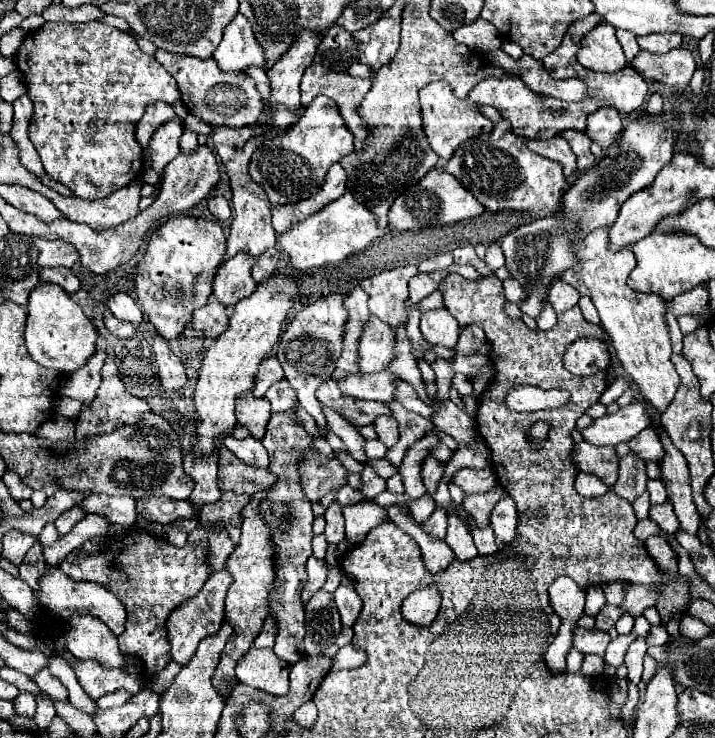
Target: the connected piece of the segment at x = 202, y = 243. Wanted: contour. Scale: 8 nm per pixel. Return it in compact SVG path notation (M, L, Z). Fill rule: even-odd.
M191 216L169 218L149 238L147 252L139 264L135 278L137 300L141 310L167 340L183 336L183 330L193 320L193 310L207 304L211 284L225 256L225 234L217 222Z

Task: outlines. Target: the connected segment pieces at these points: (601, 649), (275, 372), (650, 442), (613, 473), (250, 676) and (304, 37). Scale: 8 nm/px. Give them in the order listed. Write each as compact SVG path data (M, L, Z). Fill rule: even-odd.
M573 628L573 646L577 650L581 650L583 654L597 654L597 656L605 656L607 644L611 642L607 632L599 632L599 630L583 630L583 628Z
M275 356L271 358L265 358L261 364L259 364L259 372L257 372L257 382L255 382L255 390L253 394L257 398L265 396L265 392L275 384L283 380L283 368L279 364L279 360Z
M645 428L643 432L639 432L635 438L631 438L627 442L627 446L629 446L631 454L635 454L641 460L659 462L663 458L663 446L653 428Z
M573 446L571 462L579 472L599 476L607 486L613 486L617 480L619 460L611 446L597 448L597 446Z
M251 646L241 662L237 662L235 676L239 682L275 696L285 696L289 690L289 664L277 658L271 648Z
M303 30L301 34L297 34L293 46L289 48L287 54L283 54L279 58L279 62L275 62L267 74L269 74L269 80L271 80L271 98L269 98L269 108L273 112L273 120L275 124L269 128L269 130L285 130L293 118L295 118L295 112L301 104L301 92L299 92L299 84L301 84L301 76L305 72L305 68L313 62L313 56L315 56L315 50L321 42L321 34L313 34L313 30Z

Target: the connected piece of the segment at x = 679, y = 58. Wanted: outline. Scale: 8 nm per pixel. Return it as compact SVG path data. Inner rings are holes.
M675 48L667 54L647 54L645 50L641 50L631 66L639 70L645 78L673 86L679 92L687 90L695 72L693 54L685 48Z

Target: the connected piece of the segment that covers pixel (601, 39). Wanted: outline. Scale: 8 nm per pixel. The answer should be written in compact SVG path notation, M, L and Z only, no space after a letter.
M605 22L583 36L577 60L581 66L595 72L617 72L627 66L623 48L615 36L615 28Z

